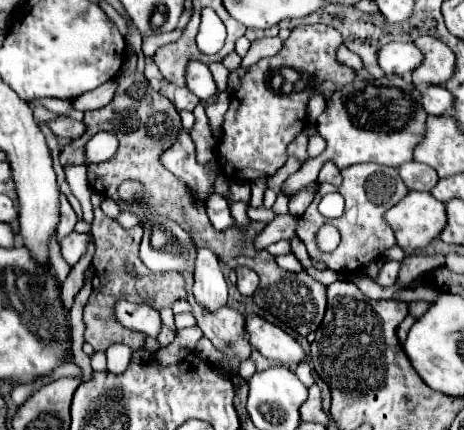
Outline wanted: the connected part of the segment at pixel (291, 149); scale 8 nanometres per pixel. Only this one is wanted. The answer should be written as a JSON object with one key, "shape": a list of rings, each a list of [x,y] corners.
{"shape":[[[298,133],[296,139],[288,145],[288,155],[296,157],[302,165],[310,159],[310,155],[308,155],[308,137],[304,133]]]}

